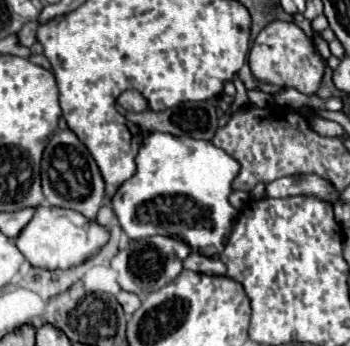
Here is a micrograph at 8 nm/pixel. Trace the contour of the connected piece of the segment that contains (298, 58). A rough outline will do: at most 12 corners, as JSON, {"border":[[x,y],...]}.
{"border":[[273,21],[249,51],[257,81],[317,93],[325,61],[295,23]]}

